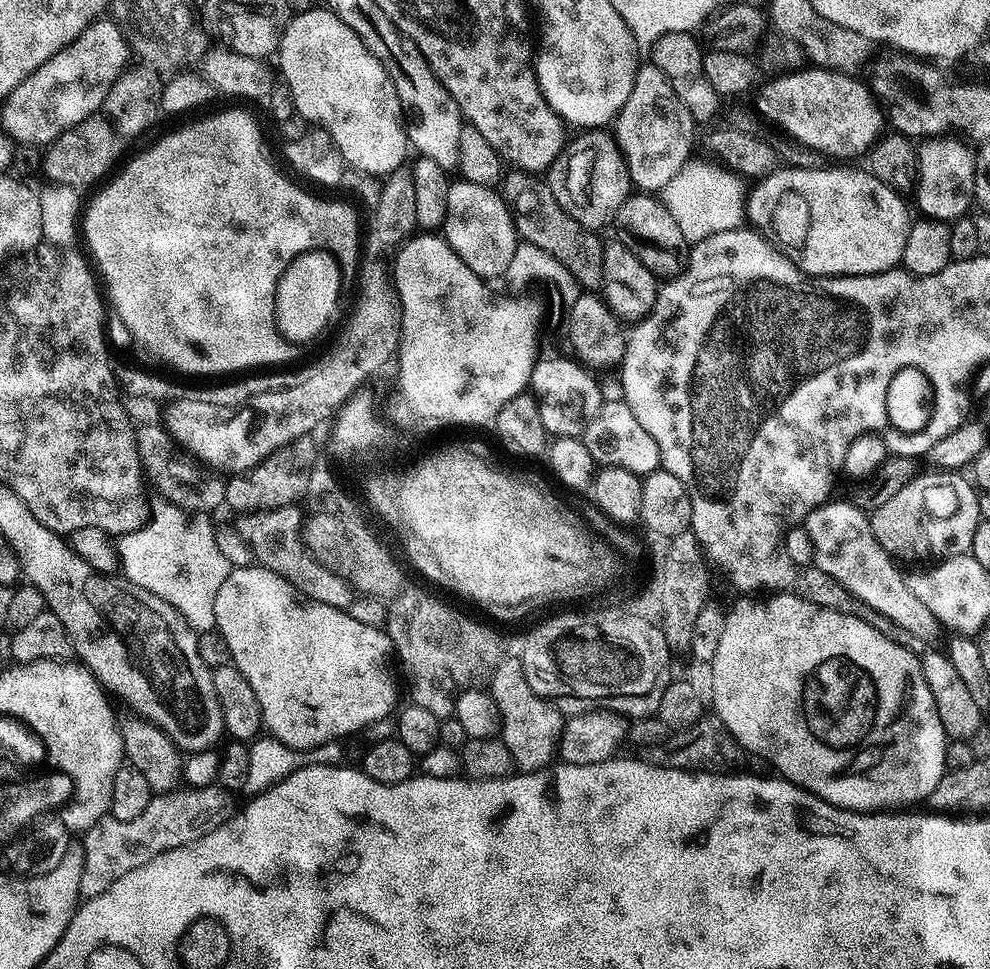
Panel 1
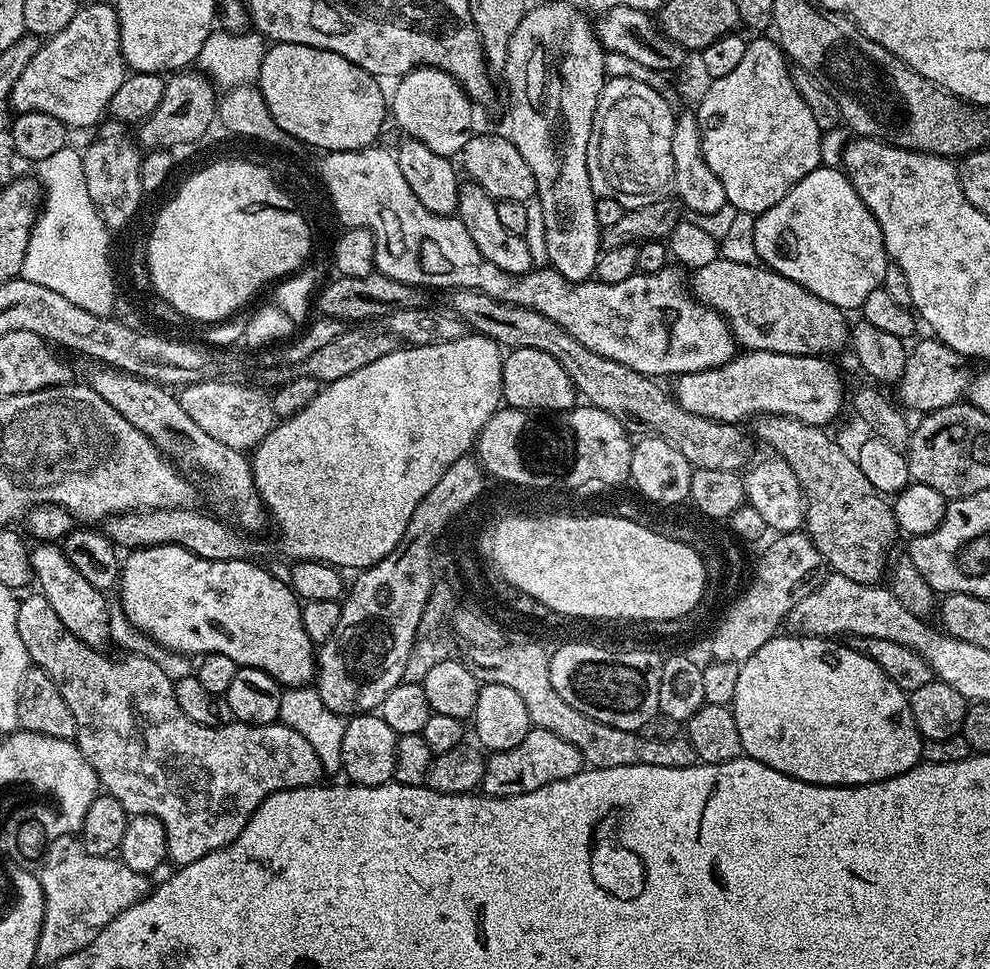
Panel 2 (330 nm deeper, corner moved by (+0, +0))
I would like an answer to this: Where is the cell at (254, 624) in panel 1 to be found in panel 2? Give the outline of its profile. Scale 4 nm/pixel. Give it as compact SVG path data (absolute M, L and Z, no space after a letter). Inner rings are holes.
M176 544L137 548L123 557L118 606L133 628L159 647L177 654L226 654L246 668L261 668L281 686L304 686L316 675L317 653L302 627L302 604L287 583L283 584L267 567L249 560L208 561Z

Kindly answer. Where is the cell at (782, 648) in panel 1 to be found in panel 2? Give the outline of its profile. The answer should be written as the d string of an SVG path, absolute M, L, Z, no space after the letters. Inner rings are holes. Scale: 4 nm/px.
M777 634L762 646L762 650L754 653L749 660L740 665L738 674L738 686L734 690L730 709L738 724L741 734L743 755L778 770L795 780L801 780L807 784L826 784L829 786L855 786L857 784L873 784L879 780L889 780L895 776L901 776L915 768L922 760L922 737L914 726L914 714L910 714L908 696L884 673L878 665L862 653L849 648L847 643L836 638L823 636L802 636L799 634Z

